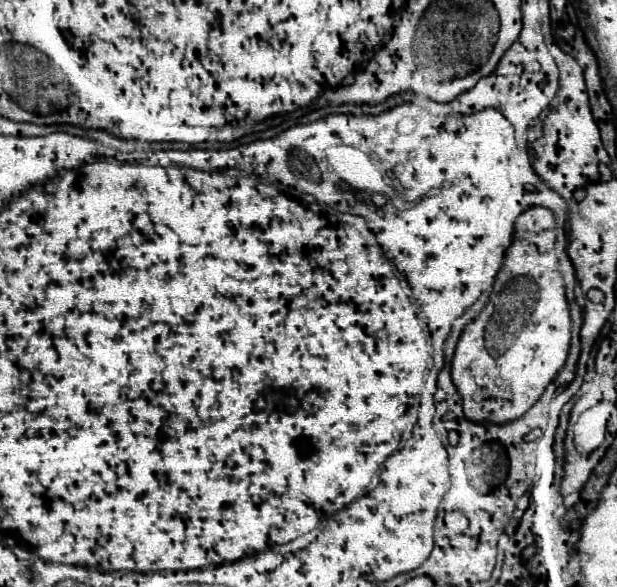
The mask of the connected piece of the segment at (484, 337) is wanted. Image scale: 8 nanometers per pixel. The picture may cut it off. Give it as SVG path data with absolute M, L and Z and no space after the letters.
M534 206L520 214L516 222L516 240L508 250L504 266L496 278L492 300L480 312L476 320L472 320L462 338L458 342L454 362L452 362L452 378L464 398L464 416L472 422L492 422L504 424L520 418L534 402L542 396L546 386L554 380L554 376L566 364L570 352L570 304L566 298L566 282L558 268L558 258L538 248L536 238L540 230L554 230L556 216L552 210Z

